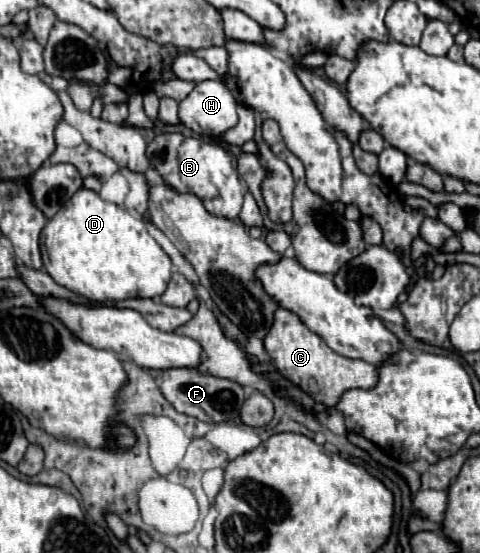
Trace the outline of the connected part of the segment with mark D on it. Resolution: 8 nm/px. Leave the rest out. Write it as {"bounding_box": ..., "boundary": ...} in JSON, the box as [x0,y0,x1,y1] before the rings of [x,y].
{"bounding_box":[40,187,171,301],"boundary":[[[81,187],[57,213],[47,221],[40,235],[40,250],[45,271],[63,287],[87,297],[89,301],[121,301],[133,297],[159,297],[171,277],[171,259],[161,245],[147,233],[145,221],[131,215],[119,205],[103,201],[95,191]]]}

